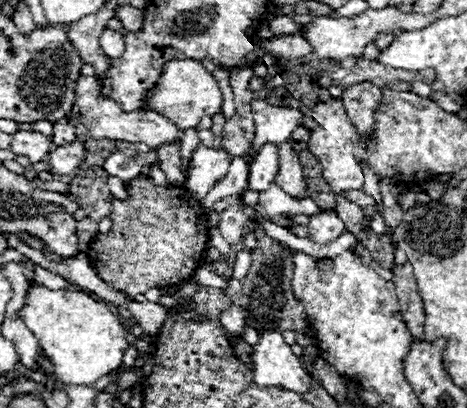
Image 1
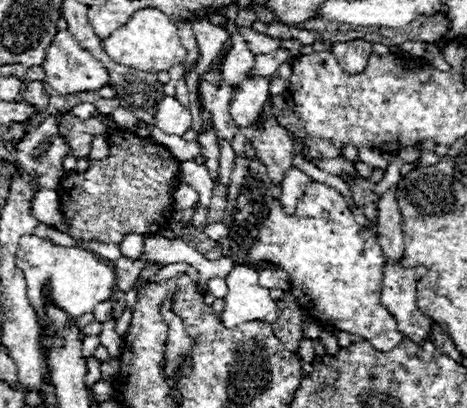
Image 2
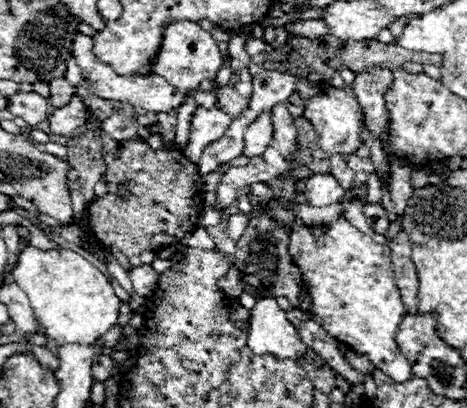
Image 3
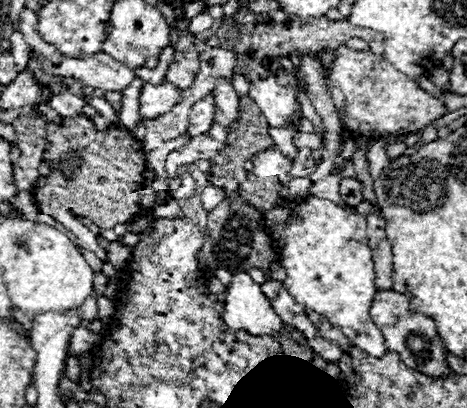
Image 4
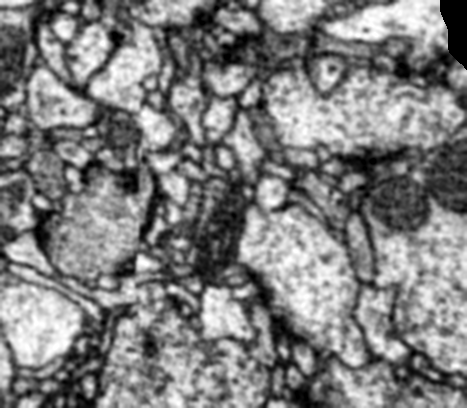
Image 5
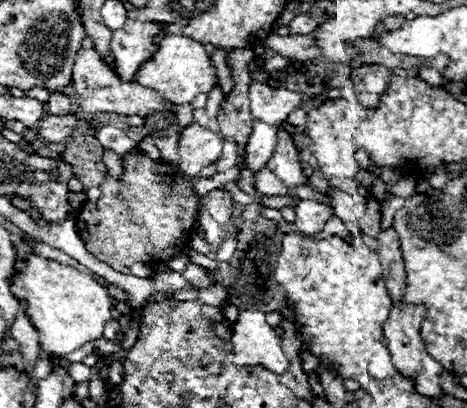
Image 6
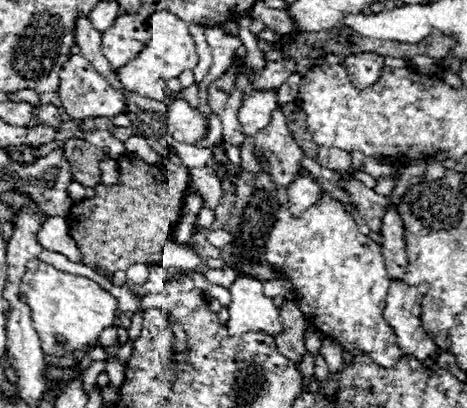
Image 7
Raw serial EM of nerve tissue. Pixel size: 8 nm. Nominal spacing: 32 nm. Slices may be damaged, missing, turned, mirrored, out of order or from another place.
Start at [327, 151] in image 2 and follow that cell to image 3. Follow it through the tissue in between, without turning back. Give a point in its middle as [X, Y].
[358, 164]

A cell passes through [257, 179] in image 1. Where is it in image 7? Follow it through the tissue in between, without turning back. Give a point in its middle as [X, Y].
[257, 107]

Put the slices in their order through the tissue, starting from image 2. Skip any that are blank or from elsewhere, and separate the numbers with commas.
2, 7, 5, 6, 1, 3, 4

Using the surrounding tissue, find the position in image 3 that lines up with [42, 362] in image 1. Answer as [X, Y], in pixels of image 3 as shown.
[37, 322]

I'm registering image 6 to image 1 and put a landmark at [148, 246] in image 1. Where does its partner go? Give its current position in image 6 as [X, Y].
[136, 220]

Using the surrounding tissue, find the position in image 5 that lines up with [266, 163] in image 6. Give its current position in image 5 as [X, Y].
[222, 140]

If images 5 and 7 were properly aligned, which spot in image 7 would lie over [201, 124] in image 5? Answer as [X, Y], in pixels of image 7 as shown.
[235, 120]

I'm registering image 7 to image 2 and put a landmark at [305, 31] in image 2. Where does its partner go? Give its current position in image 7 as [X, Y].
[318, 41]

